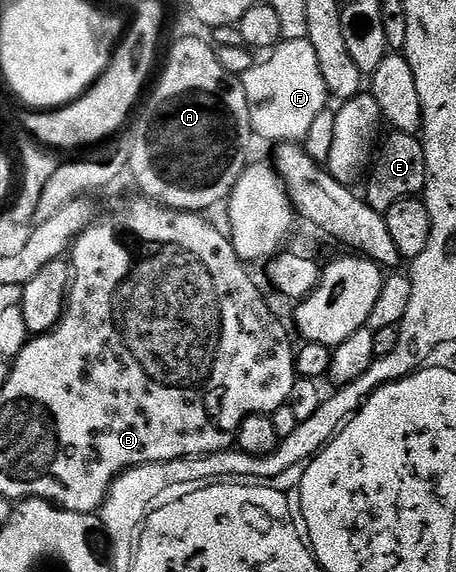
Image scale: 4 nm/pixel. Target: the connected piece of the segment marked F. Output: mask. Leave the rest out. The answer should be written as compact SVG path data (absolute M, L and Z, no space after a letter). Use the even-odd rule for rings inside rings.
M307 38L291 39L280 41L268 53L268 56L267 60L263 61L262 59L239 78L242 82L242 89L245 90L246 102L249 103L252 135L271 140L273 144L302 143L306 141L314 119L329 106L331 100L329 88L325 84L325 79L323 79L317 62L317 52Z

